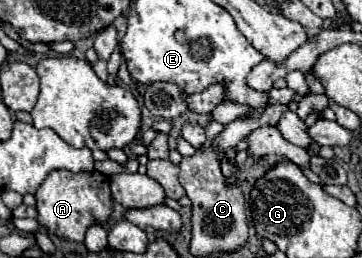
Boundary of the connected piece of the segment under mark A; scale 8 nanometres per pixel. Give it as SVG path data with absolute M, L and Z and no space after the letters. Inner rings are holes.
M66 169L52 171L46 181L36 191L36 209L40 225L64 239L84 241L86 229L94 223L104 223L110 217L110 181L100 171L92 173L72 173Z

